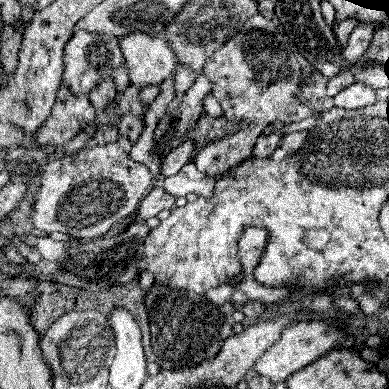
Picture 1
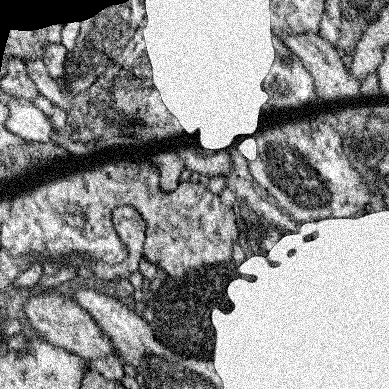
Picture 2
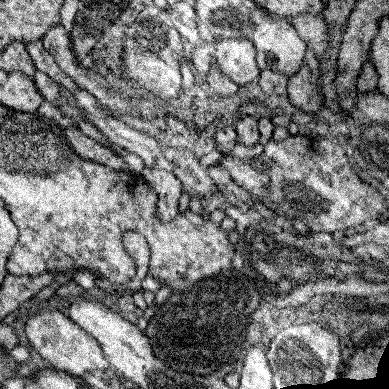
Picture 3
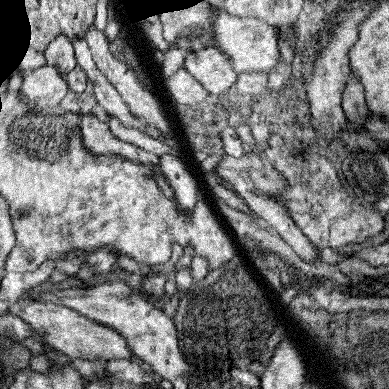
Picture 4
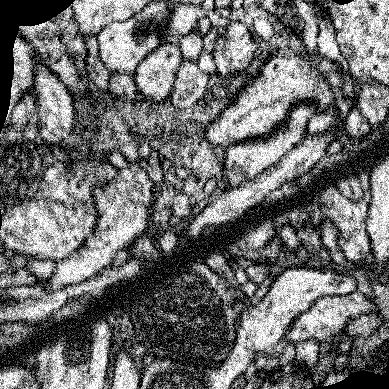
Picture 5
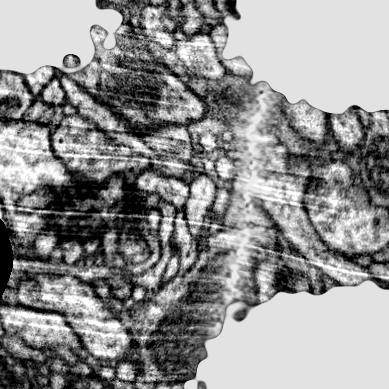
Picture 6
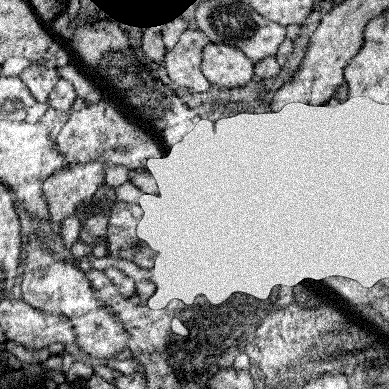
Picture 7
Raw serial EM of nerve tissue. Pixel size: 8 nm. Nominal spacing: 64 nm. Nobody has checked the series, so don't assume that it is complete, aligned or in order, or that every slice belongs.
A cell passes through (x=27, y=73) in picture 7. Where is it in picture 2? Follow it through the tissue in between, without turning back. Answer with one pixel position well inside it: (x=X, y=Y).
(x=16, y=83)

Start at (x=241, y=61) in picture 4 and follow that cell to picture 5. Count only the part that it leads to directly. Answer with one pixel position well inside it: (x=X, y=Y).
(x=122, y=45)

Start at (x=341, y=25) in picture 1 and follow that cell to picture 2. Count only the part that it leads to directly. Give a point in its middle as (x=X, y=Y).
(x=53, y=56)

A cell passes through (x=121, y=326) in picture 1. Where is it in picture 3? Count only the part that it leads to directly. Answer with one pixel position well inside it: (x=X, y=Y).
(x=255, y=378)

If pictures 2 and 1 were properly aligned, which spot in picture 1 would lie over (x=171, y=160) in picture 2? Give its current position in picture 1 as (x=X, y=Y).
(x=211, y=181)

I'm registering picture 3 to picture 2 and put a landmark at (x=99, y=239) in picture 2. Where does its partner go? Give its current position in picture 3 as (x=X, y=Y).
(x=103, y=261)

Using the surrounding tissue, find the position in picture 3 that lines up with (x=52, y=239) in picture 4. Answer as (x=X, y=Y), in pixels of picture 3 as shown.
(x=52, y=240)

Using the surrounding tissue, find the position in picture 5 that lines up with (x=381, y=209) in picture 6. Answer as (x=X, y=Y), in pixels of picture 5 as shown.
(x=12, y=215)

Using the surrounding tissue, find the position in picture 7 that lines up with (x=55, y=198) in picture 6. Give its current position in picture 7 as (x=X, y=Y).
(x=65, y=191)

